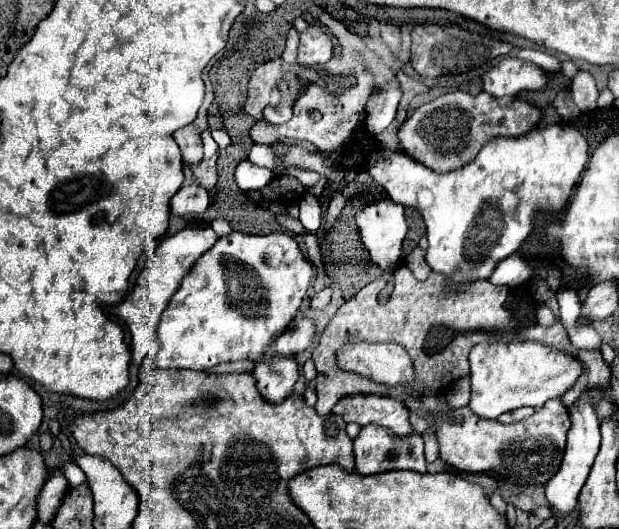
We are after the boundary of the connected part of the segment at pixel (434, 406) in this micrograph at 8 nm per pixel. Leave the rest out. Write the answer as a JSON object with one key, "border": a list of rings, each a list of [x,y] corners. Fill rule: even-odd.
{"border":[[[420,395],[414,401],[406,401],[406,407],[418,433],[436,429],[440,459],[444,459],[450,467],[464,473],[500,475],[508,483],[518,483],[518,487],[544,485],[552,479],[562,463],[562,453],[571,425],[568,408],[558,399],[546,401],[546,405],[532,417],[510,425],[478,419],[468,407],[444,409],[444,401],[440,397]]]}

